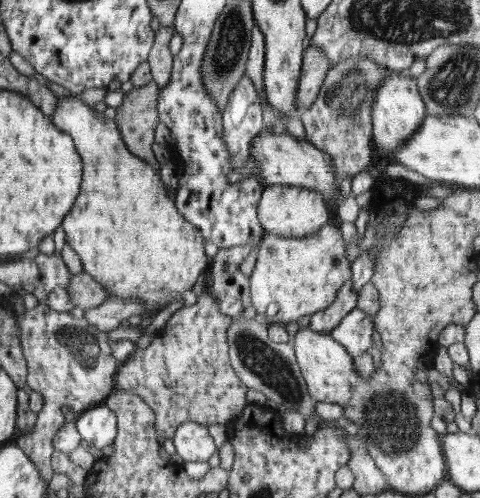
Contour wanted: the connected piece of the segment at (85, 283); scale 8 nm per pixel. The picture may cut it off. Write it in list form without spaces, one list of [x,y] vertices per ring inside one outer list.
[[[86,271],[72,273],[68,289],[74,305],[84,310],[100,306],[110,298],[109,292]]]

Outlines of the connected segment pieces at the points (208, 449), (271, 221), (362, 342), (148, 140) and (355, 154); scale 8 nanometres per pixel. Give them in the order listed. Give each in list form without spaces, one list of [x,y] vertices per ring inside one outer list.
[[[194,421],[182,423],[176,429],[173,443],[184,463],[208,462],[210,456],[216,454],[217,450],[214,439],[208,433],[208,427]]]
[[[266,186],[258,202],[257,217],[266,232],[285,237],[303,237],[312,234],[330,220],[326,200],[320,193],[303,187]]]
[[[354,307],[336,328],[332,329],[330,336],[342,344],[348,356],[355,360],[364,352],[372,348],[373,320],[370,315]]]
[[[150,83],[133,87],[123,96],[123,103],[117,108],[115,124],[121,128],[121,138],[127,150],[140,160],[150,163],[157,174],[160,166],[155,158],[155,130],[159,120],[158,84]]]
[[[350,57],[330,67],[310,109],[298,114],[306,131],[306,141],[332,156],[339,183],[369,166],[372,159],[374,92],[391,70],[368,57]]]

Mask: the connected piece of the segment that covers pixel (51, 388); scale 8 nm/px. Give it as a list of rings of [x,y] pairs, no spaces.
[[[44,303],[16,316],[18,339],[24,351],[27,364],[27,385],[43,398],[42,410],[37,412],[34,429],[16,440],[22,449],[36,464],[42,473],[42,479],[50,482],[54,443],[53,436],[65,423],[62,406],[68,406],[69,412],[76,416],[103,404],[114,391],[115,376],[121,362],[111,353],[108,335],[92,326],[88,320],[75,318],[70,312],[58,312]]]

